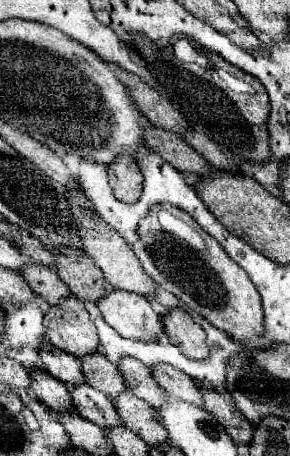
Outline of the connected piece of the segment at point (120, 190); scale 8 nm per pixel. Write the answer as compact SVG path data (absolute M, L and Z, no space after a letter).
M128 154L116 156L112 164L106 166L110 176L110 186L114 196L124 202L136 202L142 192L142 172L136 160Z

